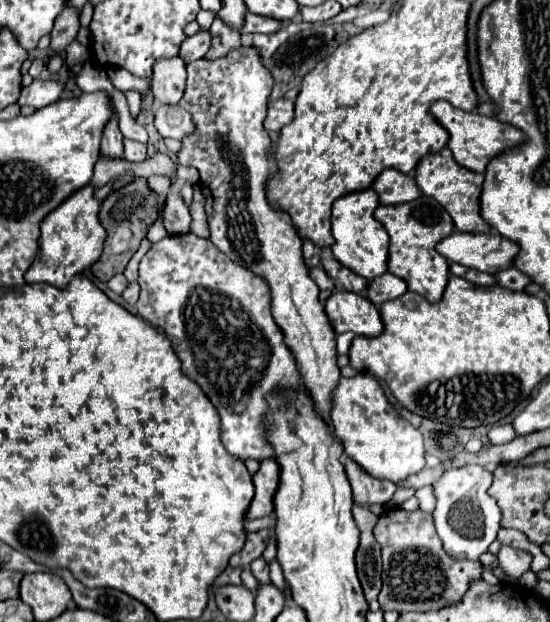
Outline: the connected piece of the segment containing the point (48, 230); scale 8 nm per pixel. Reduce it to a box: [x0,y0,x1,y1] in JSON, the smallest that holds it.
[25,185,107,289]

